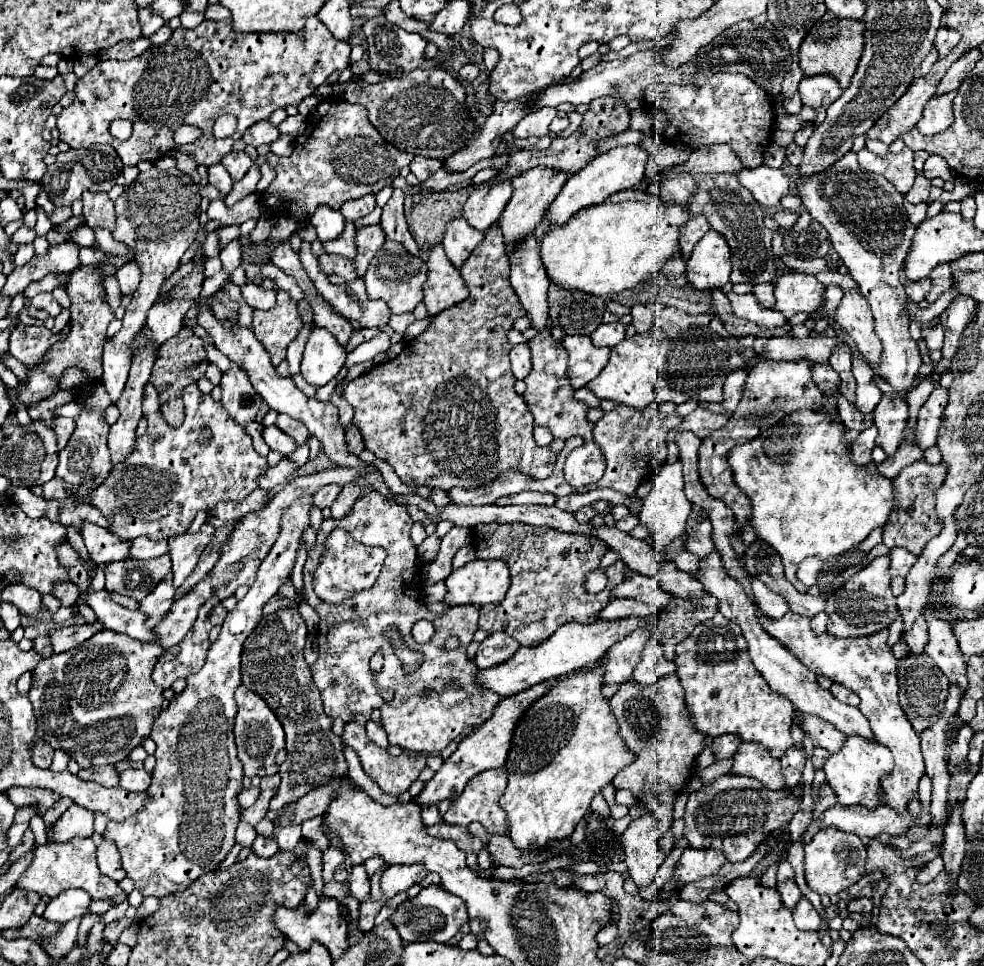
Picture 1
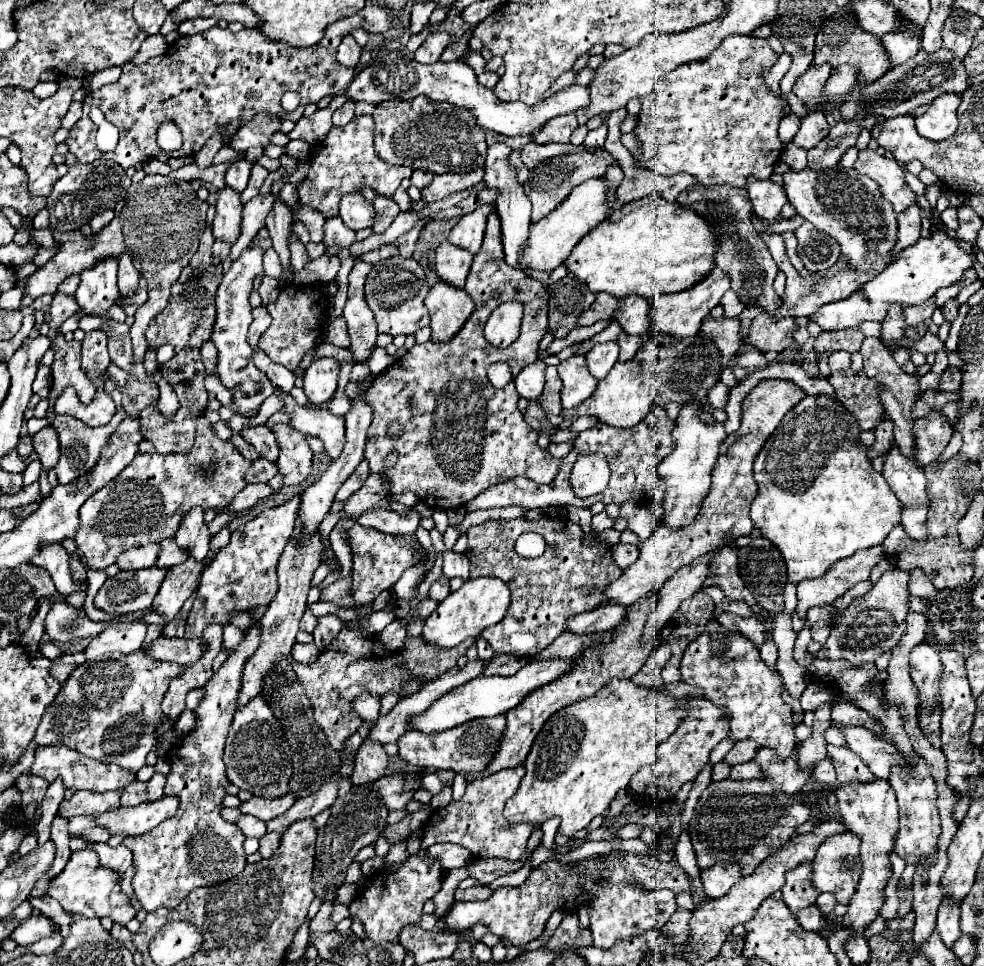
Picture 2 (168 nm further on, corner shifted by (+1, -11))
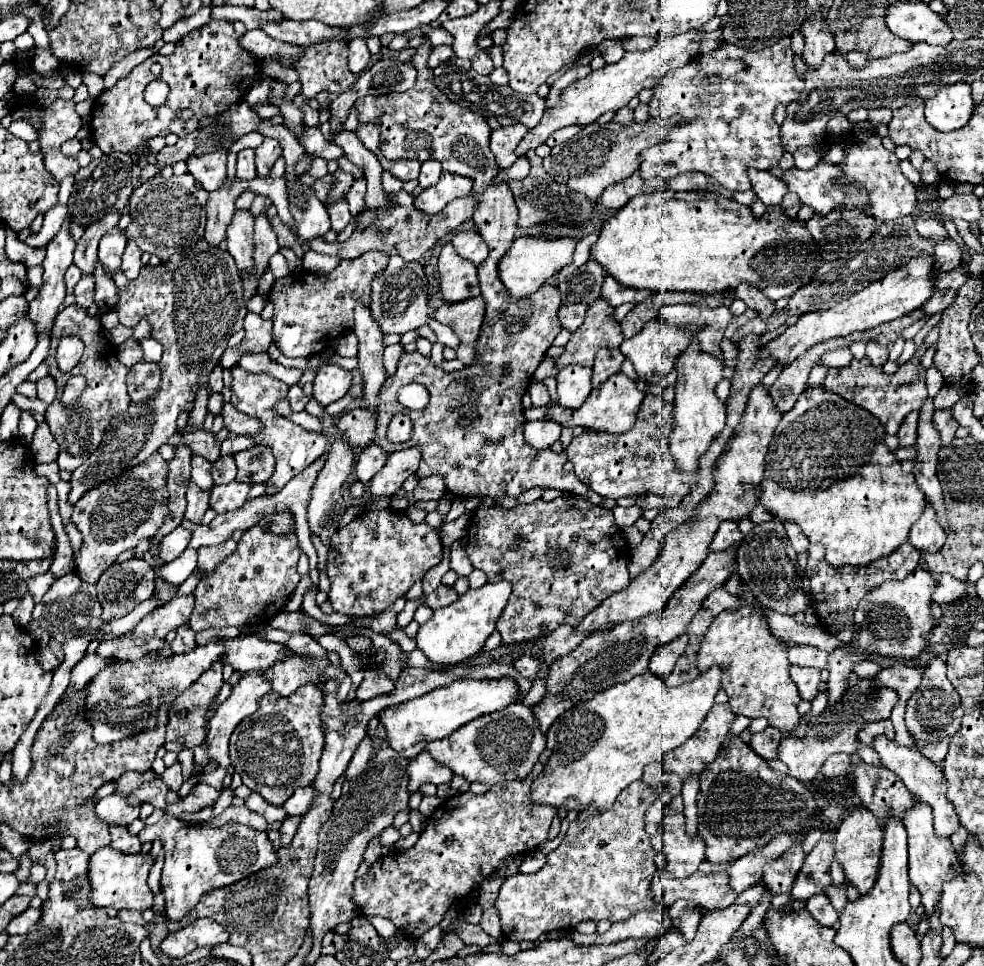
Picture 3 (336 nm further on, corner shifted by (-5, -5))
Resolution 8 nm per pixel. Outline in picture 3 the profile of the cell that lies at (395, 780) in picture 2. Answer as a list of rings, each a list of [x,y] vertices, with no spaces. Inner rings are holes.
[[[422,752],[408,762],[406,774],[410,778],[410,782],[408,782],[410,792],[416,792],[426,782],[432,782],[436,786],[438,784],[448,784],[454,776],[446,766],[434,762],[434,758],[428,752]]]

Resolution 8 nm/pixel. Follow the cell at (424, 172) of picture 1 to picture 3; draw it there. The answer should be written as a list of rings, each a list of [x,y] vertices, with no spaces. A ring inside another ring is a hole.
[[[426,160],[426,164],[422,164],[420,168],[420,176],[418,176],[418,182],[422,188],[428,188],[428,186],[434,186],[440,178],[440,172],[442,172],[442,166],[440,162],[436,160]]]

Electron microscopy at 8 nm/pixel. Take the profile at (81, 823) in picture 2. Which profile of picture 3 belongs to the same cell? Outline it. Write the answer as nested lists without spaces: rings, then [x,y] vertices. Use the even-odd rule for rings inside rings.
[[[110,794],[102,800],[96,802],[94,806],[94,814],[108,822],[110,826],[116,824],[116,826],[128,826],[132,820],[138,818],[138,812],[140,812],[140,806],[130,806],[126,802],[126,798],[122,798],[120,794]]]

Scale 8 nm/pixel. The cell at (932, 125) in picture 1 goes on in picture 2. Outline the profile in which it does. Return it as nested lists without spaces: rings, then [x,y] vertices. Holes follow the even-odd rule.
[[[940,94],[930,108],[916,118],[918,134],[928,140],[944,140],[950,138],[958,128],[958,106],[960,96],[958,94]]]

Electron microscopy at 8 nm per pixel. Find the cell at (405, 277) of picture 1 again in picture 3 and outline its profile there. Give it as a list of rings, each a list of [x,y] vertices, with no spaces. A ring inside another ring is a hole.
[[[390,256],[386,268],[382,270],[382,274],[378,274],[378,278],[372,280],[372,304],[370,310],[374,314],[374,320],[380,324],[384,334],[406,334],[410,330],[416,330],[420,326],[430,326],[436,336],[438,342],[442,342],[444,346],[456,346],[458,338],[452,334],[452,330],[440,322],[436,322],[430,314],[428,314],[428,280],[424,274],[424,268],[420,262],[406,262],[400,256]]]

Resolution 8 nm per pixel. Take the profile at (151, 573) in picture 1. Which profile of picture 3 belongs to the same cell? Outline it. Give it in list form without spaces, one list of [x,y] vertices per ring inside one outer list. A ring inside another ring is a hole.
[[[126,560],[104,572],[96,584],[104,618],[114,620],[148,600],[156,588],[156,572],[146,560]]]

